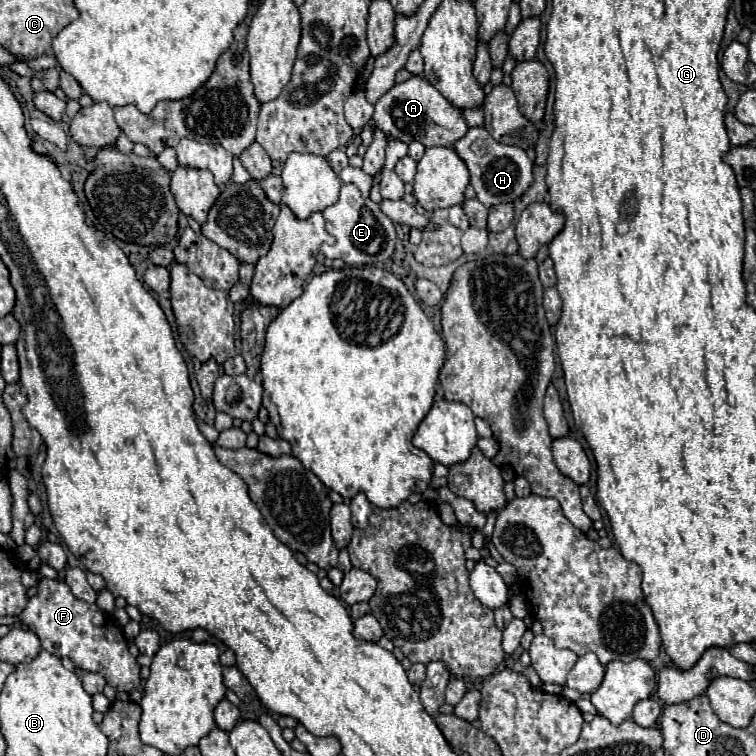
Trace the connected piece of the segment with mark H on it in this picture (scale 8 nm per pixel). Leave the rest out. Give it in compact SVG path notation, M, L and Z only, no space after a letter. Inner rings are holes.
M484 126L478 128L470 128L466 132L464 138L460 138L454 144L454 150L458 152L458 156L466 162L468 170L470 170L470 180L472 186L476 190L476 198L486 206L496 206L502 202L514 202L516 198L520 198L534 182L534 174L532 174L532 160L526 156L524 150L520 150L518 146L504 146L500 142L496 142L488 130L484 130Z

